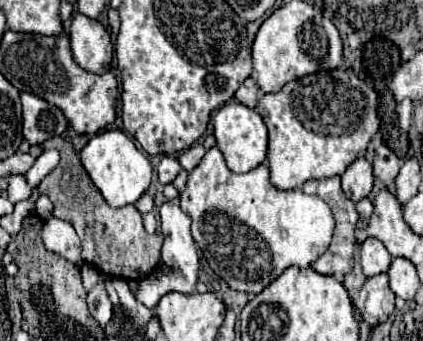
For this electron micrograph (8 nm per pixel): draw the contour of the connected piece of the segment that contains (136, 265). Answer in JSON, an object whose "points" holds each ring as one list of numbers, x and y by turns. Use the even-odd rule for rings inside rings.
{"points":[[53,137,53,139,45,141,41,147,43,149,55,147,61,153,61,161,51,173,45,175,45,179,39,183,37,191,39,191,39,195,47,195,53,201,55,217,69,221,75,227,75,231,83,243,85,263,97,267,97,271,107,273,111,277,121,277,121,279,139,279,141,277,141,279,145,279,157,267,157,263,161,259,163,237,149,235,143,229,143,219,141,219,141,213,137,211,137,207,125,205,121,209,115,209,105,203,101,191,97,191,97,187,89,179,85,167,79,161,79,155,75,153,75,149,69,141,65,141,63,137]]}

